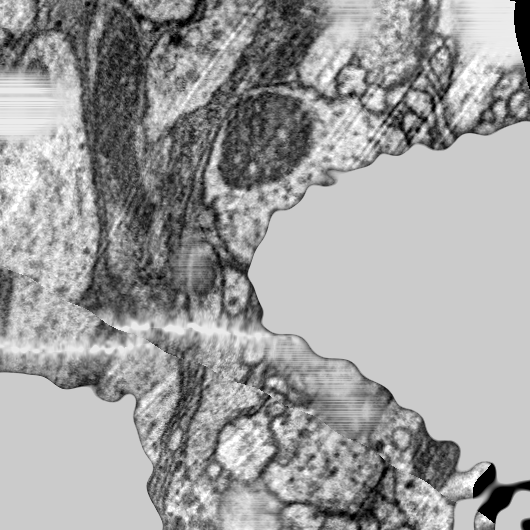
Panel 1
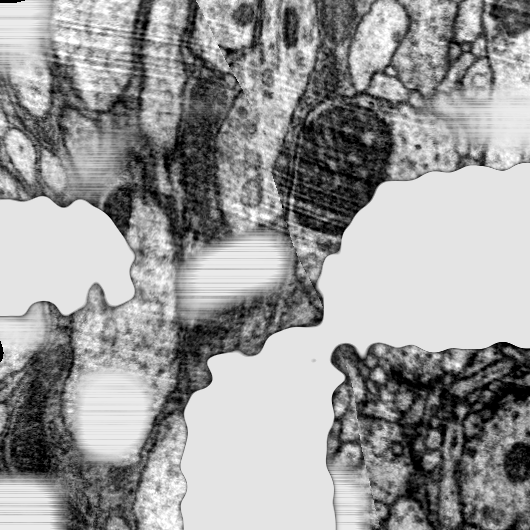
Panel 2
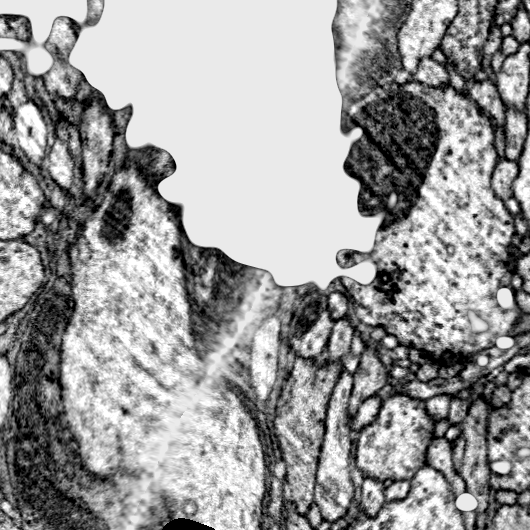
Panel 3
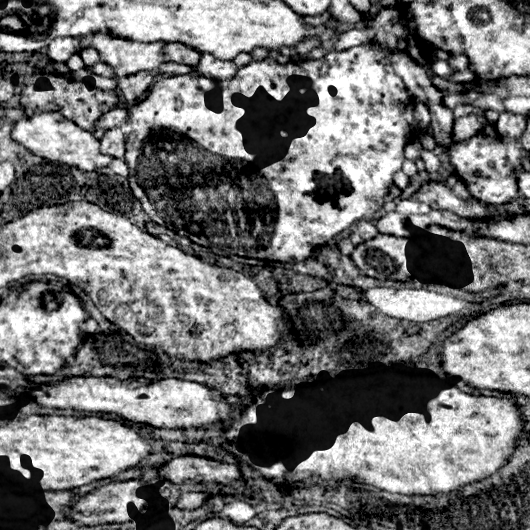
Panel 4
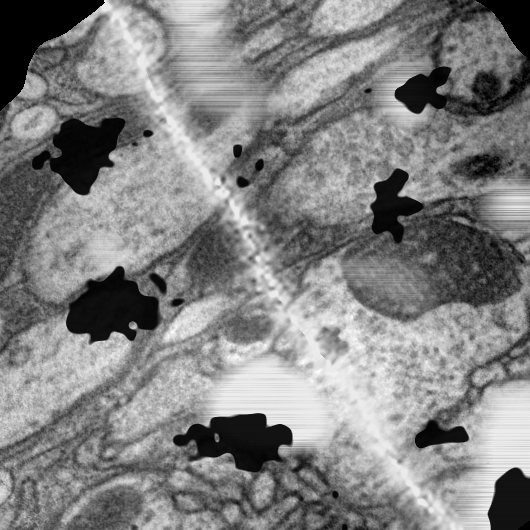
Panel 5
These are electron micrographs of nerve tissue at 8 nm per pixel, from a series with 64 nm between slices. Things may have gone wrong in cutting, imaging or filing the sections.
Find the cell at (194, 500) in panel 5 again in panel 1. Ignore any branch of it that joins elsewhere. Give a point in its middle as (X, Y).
(302, 522)

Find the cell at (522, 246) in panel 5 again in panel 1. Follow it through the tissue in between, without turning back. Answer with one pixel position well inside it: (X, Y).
(351, 80)

